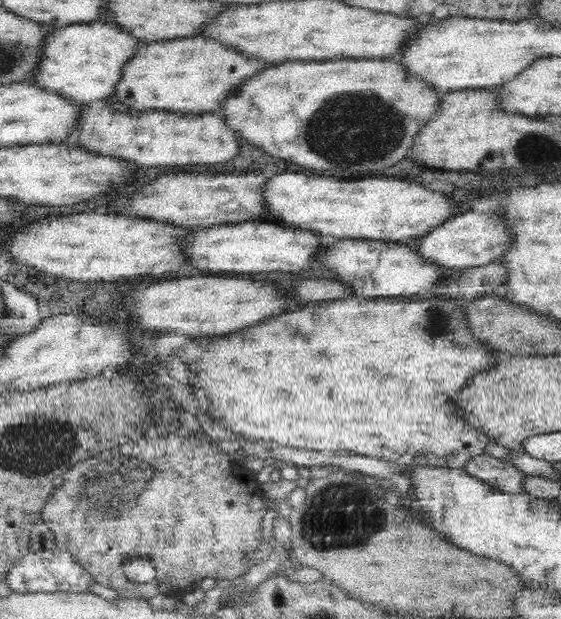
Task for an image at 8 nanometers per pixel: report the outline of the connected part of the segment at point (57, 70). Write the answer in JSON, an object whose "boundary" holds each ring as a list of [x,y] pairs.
{"boundary":[[[97,20],[87,24],[63,26],[46,39],[46,50],[42,55],[38,72],[29,83],[62,93],[69,101],[100,104],[105,97],[115,95],[117,84],[121,81],[128,61],[134,58],[141,44],[144,44],[141,39],[137,39],[129,29],[123,29],[122,25],[114,21]]]}

